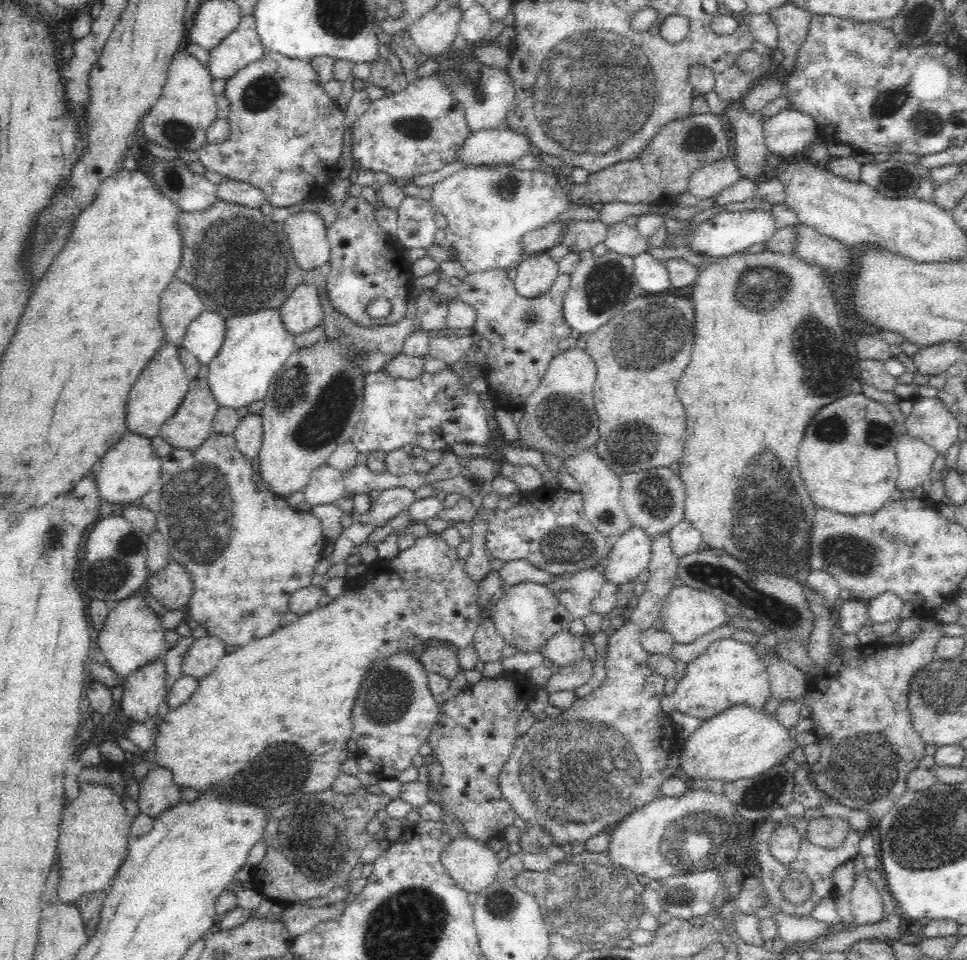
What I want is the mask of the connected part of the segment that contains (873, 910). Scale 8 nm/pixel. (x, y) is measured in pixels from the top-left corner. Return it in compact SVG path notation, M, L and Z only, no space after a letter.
M864 872L855 874L849 892L856 926L882 921L884 910L881 892Z

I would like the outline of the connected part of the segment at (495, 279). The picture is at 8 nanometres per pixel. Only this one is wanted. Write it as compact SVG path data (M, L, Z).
M507 269L467 274L459 280L456 290L457 298L472 306L477 314L472 331L480 334L490 343L490 349L485 360L487 363L482 368L482 374L490 382L488 393L497 405L515 409L523 406L525 400L531 395L531 392L534 392L534 389L546 374L550 361L561 353L558 349L558 343L570 336L571 328L564 321L562 314L562 302L570 286L570 275L559 274L546 294L536 298L526 298L516 292L511 274L512 272L508 272Z

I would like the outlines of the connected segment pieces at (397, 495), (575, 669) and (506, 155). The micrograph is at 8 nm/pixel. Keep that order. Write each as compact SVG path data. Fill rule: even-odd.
M406 487L388 488L378 496L376 504L371 504L372 507L361 516L360 522L382 526L384 522L394 518L402 510L409 510L409 507L417 500L415 492Z
M587 657L571 665L563 666L557 674L553 674L545 686L549 693L571 690L575 692L586 684L592 676L592 662Z
M508 126L473 132L459 150L460 162L466 164L502 164L516 162L530 150L526 134Z

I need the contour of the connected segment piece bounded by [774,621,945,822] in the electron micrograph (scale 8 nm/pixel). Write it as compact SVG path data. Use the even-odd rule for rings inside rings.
M832 622L829 634L831 658L824 664L816 664L809 656L808 642L802 642L795 638L790 640L778 640L776 653L790 665L801 672L806 679L806 690L797 700L792 699L780 702L776 708L775 717L782 726L793 730L801 720L801 709L808 707L813 723L812 731L817 737L817 745L820 747L820 758L812 764L807 764L809 772L816 786L825 797L838 802L838 804L866 811L875 822L894 806L894 803L907 791L907 778L911 770L918 767L918 762L925 755L925 742L913 729L911 714L908 709L908 682L912 680L912 674L933 660L936 656L935 648L940 638L944 636L942 622L935 622L914 635L908 642L900 642L897 645L887 646L883 643L861 643L858 646L843 646L843 630L838 624Z

